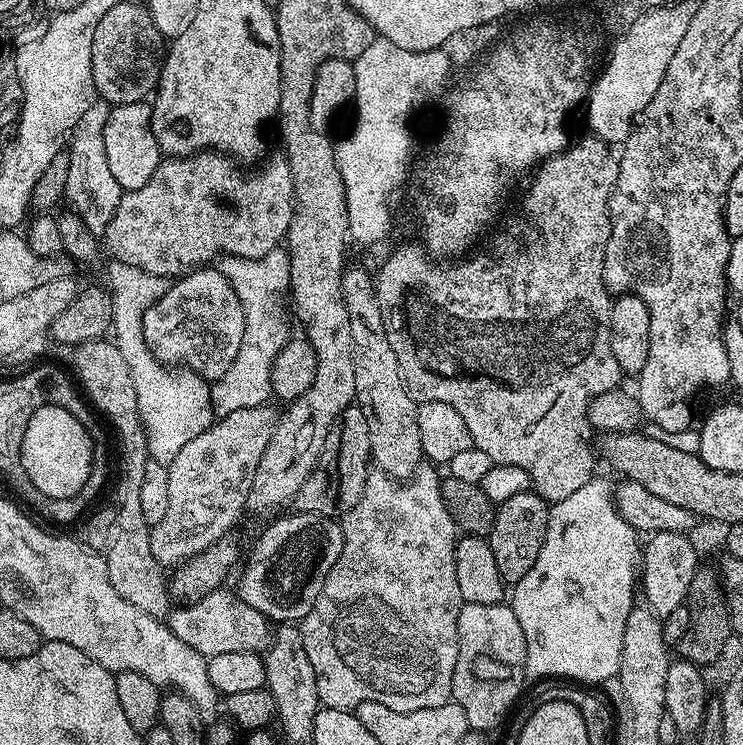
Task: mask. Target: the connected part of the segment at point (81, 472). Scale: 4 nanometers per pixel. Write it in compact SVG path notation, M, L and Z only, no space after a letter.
M42 406L34 410L26 426L26 438L22 438L21 464L31 482L50 498L70 498L82 490L90 476L92 436L70 414L60 406Z

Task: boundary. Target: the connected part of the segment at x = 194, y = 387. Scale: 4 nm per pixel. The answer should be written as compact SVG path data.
M124 344L116 345L133 379L139 418L146 430L149 459L169 464L191 439L204 433L214 423L211 385L188 369L180 368L170 374L171 371L153 353L148 356L128 356L128 352L124 352Z

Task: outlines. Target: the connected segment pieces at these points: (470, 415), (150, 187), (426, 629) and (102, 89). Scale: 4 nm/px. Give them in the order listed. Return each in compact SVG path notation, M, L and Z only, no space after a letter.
M587 134L580 141L569 143L563 152L555 152L539 165L540 169L532 176L520 205L516 208L516 216L505 215L502 223L495 229L492 241L485 252L477 256L469 255L459 262L448 262L443 268L440 264L432 264L433 257L419 243L404 244L396 248L384 260L384 265L374 276L376 285L376 301L378 310L382 310L382 322L386 326L386 338L390 338L390 346L394 350L394 358L398 358L400 373L404 385L412 399L425 404L431 400L446 402L446 406L454 406L458 414L462 414L462 422L466 422L466 430L472 435L472 447L482 450L490 457L493 464L520 466L532 479L532 488L544 500L555 502L562 498L570 498L577 490L582 490L586 482L594 479L592 472L598 464L598 456L594 451L594 429L588 422L588 407L598 394L606 394L606 390L620 388L622 373L618 362L614 359L614 350L610 350L610 310L613 297L604 285L602 278L602 262L606 254L606 242L610 238L610 214L608 203L610 194L618 182L617 153L605 140L595 134Z
M211 150L195 152L193 156L161 159L158 170L154 170L154 178L150 178L142 190L124 192L116 209L107 217L102 233L102 244L107 255L109 252L117 264L141 268L146 270L146 274L179 278L211 265L223 256L257 260L277 251L285 243L290 230L296 199L287 158L282 154L270 156L259 165L261 168L257 172L243 172L240 169L243 167L231 156Z
M421 466L409 480L403 482L379 470L369 471L362 498L350 511L343 513L339 521L344 543L342 554L338 554L338 562L334 562L330 574L326 574L326 582L310 614L306 614L299 625L302 646L306 646L310 666L314 666L314 678L318 678L318 698L325 708L354 710L362 702L382 702L382 706L390 706L390 710L413 712L442 706L452 700L454 666L458 662L458 614L464 599L462 594L458 594L458 577L454 575L454 550L458 533L450 514L446 514L446 502L442 502L441 473L435 471L439 472L435 467Z
M122 2L102 14L90 46L90 83L95 95L109 106L148 100L160 83L160 70L166 55L166 40L150 18L143 3Z

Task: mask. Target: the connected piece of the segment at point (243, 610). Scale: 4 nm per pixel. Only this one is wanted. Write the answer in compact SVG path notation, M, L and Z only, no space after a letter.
M217 590L201 596L187 606L176 606L169 611L166 623L170 631L178 634L186 646L201 652L205 658L214 654L230 654L246 651L263 653L274 635L273 625L267 616L246 606L225 590Z

